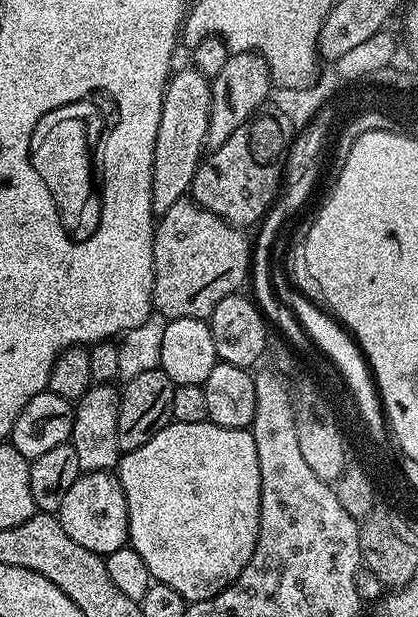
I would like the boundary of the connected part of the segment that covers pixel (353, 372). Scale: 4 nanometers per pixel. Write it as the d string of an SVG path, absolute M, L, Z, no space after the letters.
M272 254L269 256L269 272L277 269L277 279L273 282L273 290L277 294L279 300L284 301L292 310L294 315L297 317L299 323L309 334L311 341L320 341L325 349L329 350L329 353L336 357L336 361L340 362L341 369L348 374L349 381L352 381L353 389L356 390L356 397L359 398L360 404L363 407L364 414L366 418L369 418L369 422L377 424L379 421L379 403L377 401L377 383L371 383L369 381L369 375L367 375L367 369L363 367L363 363L369 363L373 361L371 357L365 357L365 347L363 347L362 338L356 336L355 331L351 330L346 322L341 318L341 313L337 309L329 311L329 304L327 298L319 293L309 293L309 305L293 295L293 293L287 293L289 287L281 281L283 275L279 271L279 261L281 261L281 256L274 257Z

